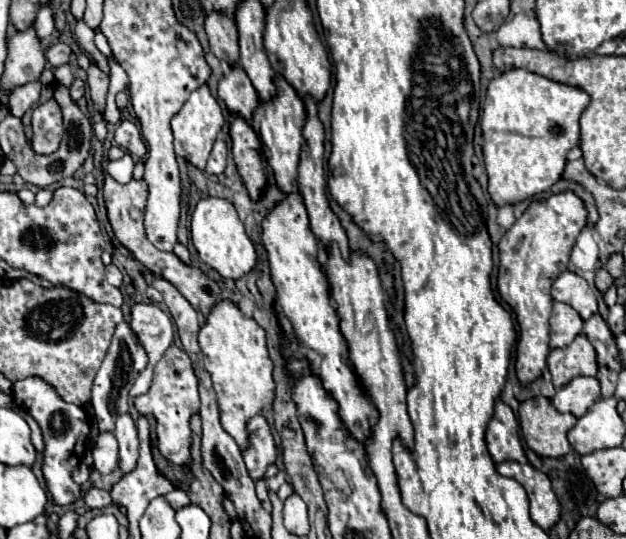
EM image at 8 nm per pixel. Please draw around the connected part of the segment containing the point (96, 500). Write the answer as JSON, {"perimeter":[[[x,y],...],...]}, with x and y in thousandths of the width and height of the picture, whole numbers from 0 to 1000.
{"perimeter":[[[147,904],[137,918],[134,918],[134,929],[144,944],[166,944],[166,941],[176,941],[182,937],[182,929],[176,926],[176,915],[166,911],[166,907],[153,907]]]}

